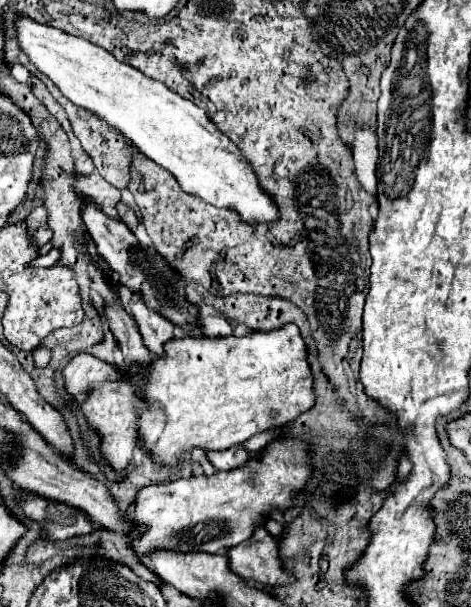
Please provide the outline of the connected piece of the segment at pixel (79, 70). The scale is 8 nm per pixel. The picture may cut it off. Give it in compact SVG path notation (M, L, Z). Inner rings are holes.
M17 18L17 38L23 48L23 52L31 58L31 62L47 74L55 86L77 106L91 110L93 114L101 116L107 124L121 130L149 160L159 164L163 170L175 176L179 186L193 196L203 198L207 204L213 204L217 208L233 208L241 222L245 224L271 224L279 220L277 206L261 186L253 172L253 166L245 162L241 150L215 126L215 122L207 116L205 110L195 106L191 100L181 98L173 90L169 90L165 84L147 78L139 70L131 68L129 64L123 64L115 60L107 50L91 44L89 40L65 34L57 28L39 24L31 18Z

